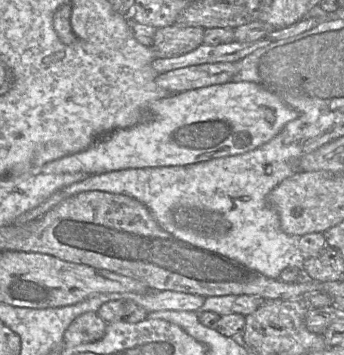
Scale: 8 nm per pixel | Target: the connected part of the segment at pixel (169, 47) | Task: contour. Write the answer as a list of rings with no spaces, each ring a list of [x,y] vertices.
[[[175,24],[157,28],[151,48],[160,57],[182,55],[203,44],[204,31],[203,27]]]

